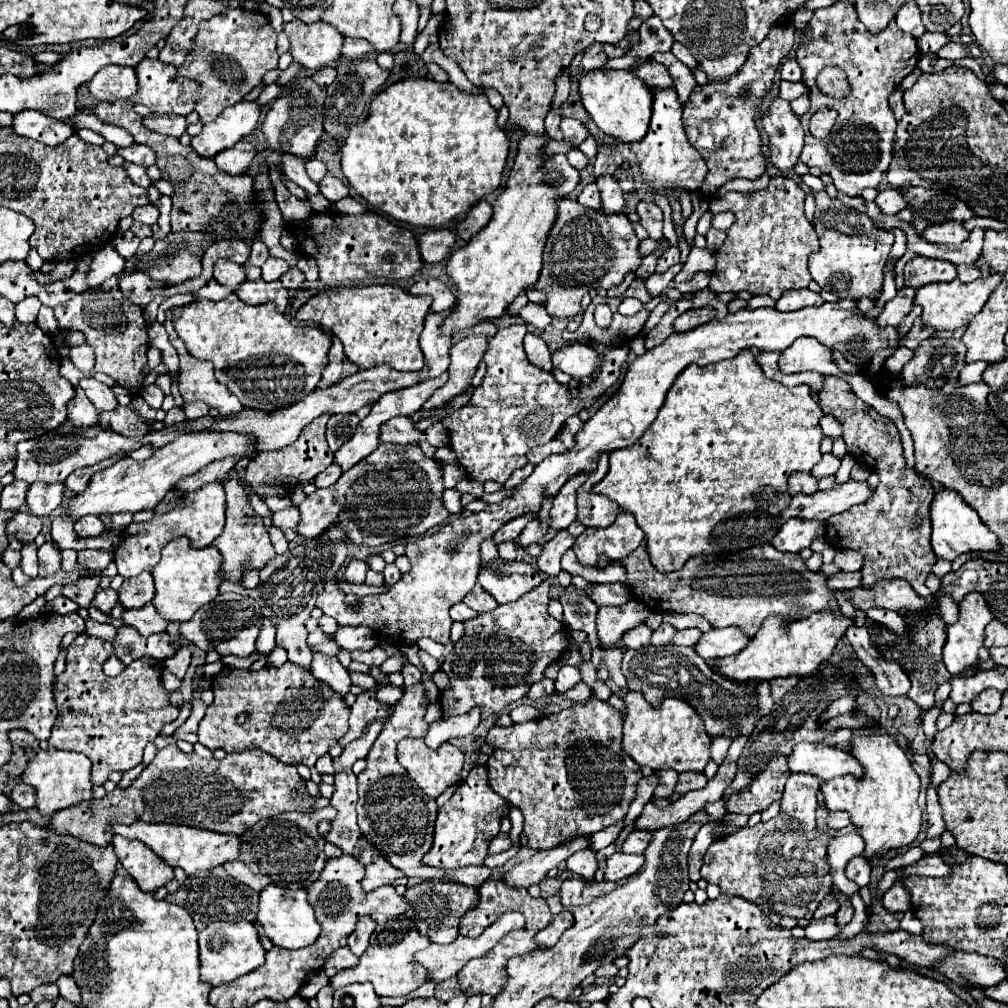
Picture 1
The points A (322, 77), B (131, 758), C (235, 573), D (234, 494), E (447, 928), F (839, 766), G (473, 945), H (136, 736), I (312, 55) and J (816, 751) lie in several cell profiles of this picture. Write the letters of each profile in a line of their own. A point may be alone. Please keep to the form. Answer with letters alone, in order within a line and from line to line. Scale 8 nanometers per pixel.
A
B H
C D
E
F J
G
I

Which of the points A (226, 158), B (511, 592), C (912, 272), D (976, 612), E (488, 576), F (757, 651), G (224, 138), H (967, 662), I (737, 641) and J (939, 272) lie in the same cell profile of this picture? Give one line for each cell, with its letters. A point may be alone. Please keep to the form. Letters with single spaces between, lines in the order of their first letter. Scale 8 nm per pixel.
A
B E
C J
D H
F
G
I

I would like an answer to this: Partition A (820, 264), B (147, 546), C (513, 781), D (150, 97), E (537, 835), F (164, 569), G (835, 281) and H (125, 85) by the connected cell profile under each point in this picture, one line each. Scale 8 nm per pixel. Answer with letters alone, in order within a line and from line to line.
A G
B
C E
D
F
H

